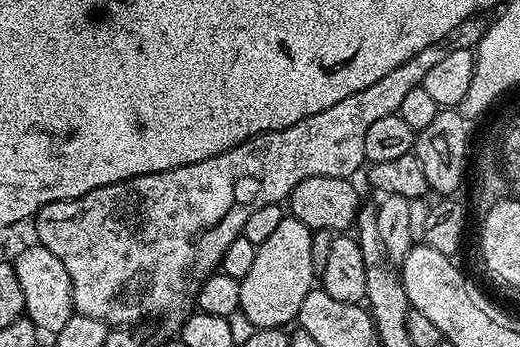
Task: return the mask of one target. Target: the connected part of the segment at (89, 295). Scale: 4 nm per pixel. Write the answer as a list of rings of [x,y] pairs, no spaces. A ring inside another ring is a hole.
[[[477,16],[469,18],[442,42],[423,48],[423,52],[415,52],[415,56],[399,64],[395,72],[387,72],[383,80],[375,80],[371,88],[363,88],[363,92],[355,92],[355,96],[347,96],[347,100],[339,100],[339,104],[331,104],[331,108],[323,108],[323,112],[315,112],[315,116],[307,116],[307,120],[299,120],[299,124],[257,134],[219,156],[211,156],[195,164],[135,176],[95,188],[81,198],[59,200],[44,206],[35,216],[38,240],[40,245],[55,252],[63,268],[67,268],[71,276],[74,311],[103,321],[110,328],[133,328],[144,318],[161,318],[167,329],[180,331],[194,305],[201,279],[208,278],[220,267],[227,244],[241,237],[241,229],[243,224],[247,224],[251,212],[255,212],[255,208],[263,208],[263,204],[284,203],[295,184],[311,176],[352,179],[353,173],[366,165],[363,139],[367,136],[367,128],[371,128],[371,124],[382,116],[396,114],[407,92],[419,86],[423,76],[427,76],[427,71],[439,64],[439,60],[453,50],[476,48],[485,34],[481,20]]]

